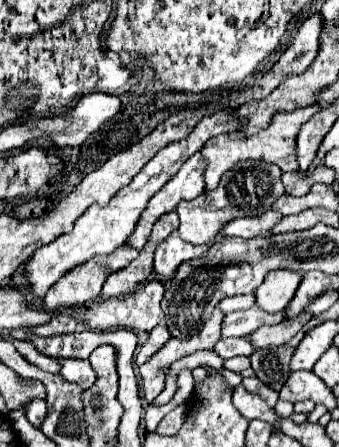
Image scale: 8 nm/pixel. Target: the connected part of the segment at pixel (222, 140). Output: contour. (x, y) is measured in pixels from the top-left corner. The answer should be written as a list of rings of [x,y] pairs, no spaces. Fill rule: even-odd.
[[[318,104],[314,106],[306,106],[306,108],[298,108],[298,110],[292,110],[292,112],[278,112],[270,124],[266,128],[262,128],[258,134],[254,136],[234,136],[234,134],[222,134],[222,136],[214,136],[210,138],[200,154],[204,156],[204,160],[208,160],[208,166],[206,166],[206,172],[204,172],[204,182],[206,182],[206,188],[204,190],[214,190],[220,182],[220,176],[232,168],[236,162],[240,160],[264,160],[264,162],[272,162],[272,164],[278,164],[278,168],[282,172],[296,172],[298,170],[298,164],[296,164],[296,152],[294,152],[294,138],[298,134],[298,128],[312,116],[318,112]]]

